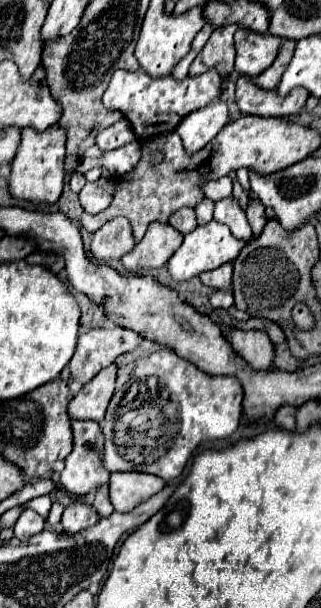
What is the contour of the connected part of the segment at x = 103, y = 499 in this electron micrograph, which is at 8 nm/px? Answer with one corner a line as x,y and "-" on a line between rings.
105,485
97,489
97,495
95,495
95,503
93,503
93,507
97,509
97,513
99,513
101,517
107,517
107,515
111,515
111,513
115,511
113,505
111,505
111,501
109,501
109,489
107,489

